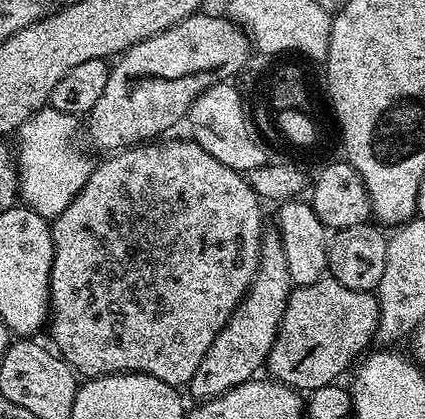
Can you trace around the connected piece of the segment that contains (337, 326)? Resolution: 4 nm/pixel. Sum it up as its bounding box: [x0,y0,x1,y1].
[265,278,379,394]

